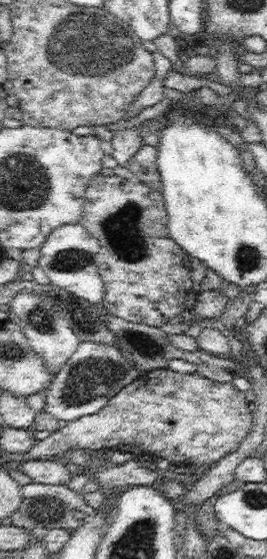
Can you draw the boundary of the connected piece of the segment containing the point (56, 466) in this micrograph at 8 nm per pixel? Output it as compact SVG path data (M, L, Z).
M28 460L17 465L23 474L31 478L34 483L45 485L66 484L73 479L73 475L66 469L63 462L50 460Z

